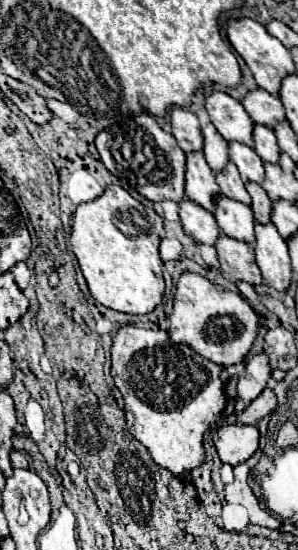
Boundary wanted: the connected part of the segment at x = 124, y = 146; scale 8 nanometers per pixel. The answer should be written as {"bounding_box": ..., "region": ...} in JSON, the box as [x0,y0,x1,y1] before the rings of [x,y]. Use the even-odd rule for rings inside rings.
{"bounding_box":[96,113,186,203],"region":[[[134,113],[110,129],[100,131],[96,137],[96,147],[106,169],[148,201],[180,203],[184,199],[186,155],[178,147],[174,135],[162,131],[148,113]]]}

